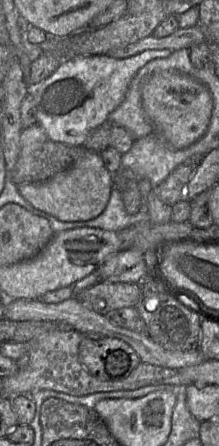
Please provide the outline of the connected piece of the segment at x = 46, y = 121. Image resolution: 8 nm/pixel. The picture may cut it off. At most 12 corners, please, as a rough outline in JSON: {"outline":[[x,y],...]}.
{"outline":[[78,55],[30,87],[37,123],[80,146],[147,62]]}

